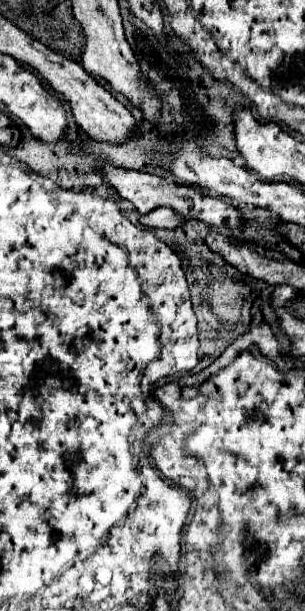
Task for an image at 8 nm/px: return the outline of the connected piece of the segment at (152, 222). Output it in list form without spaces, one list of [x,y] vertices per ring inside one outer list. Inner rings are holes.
[[[164,206],[164,208],[152,210],[146,216],[140,216],[140,222],[144,226],[150,226],[150,228],[170,228],[170,230],[174,230],[176,226],[182,226],[184,218],[178,216],[178,214],[174,214],[168,206]]]

